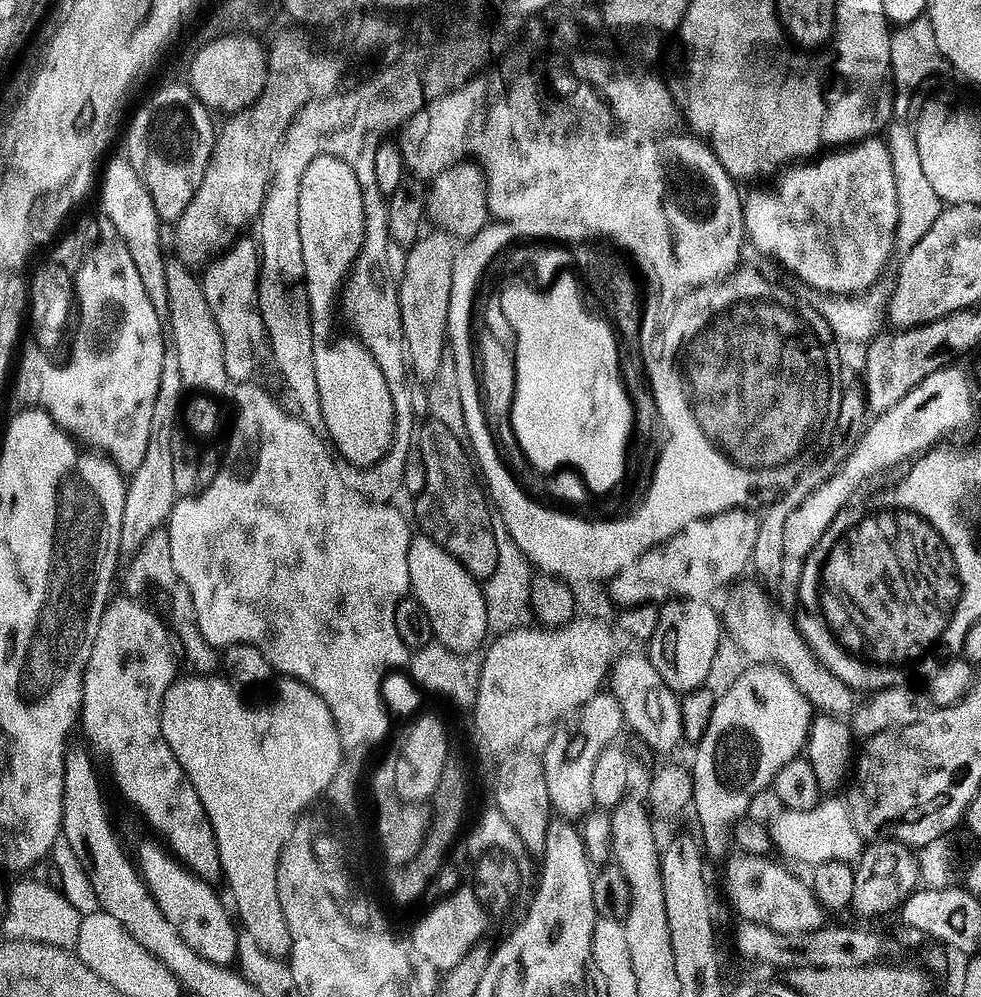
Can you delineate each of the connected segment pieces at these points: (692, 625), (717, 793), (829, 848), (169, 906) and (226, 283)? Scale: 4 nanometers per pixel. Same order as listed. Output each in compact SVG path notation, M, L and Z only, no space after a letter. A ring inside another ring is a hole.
M707 599L703 600L674 600L665 603L660 608L660 621L658 630L654 638L650 641L650 659L654 669L662 674L663 681L666 682L670 690L679 694L697 692L699 688L706 685L710 678L710 666L713 665L714 654L718 650L719 642L722 637L722 616L719 611L711 608Z
M773 664L748 666L730 692L717 699L714 718L710 718L710 730L706 730L706 738L702 738L702 742L695 749L696 765L691 765L690 768L692 804L694 812L696 808L697 818L700 819L700 828L704 831L702 847L709 857L727 857L733 851L734 825L747 817L750 802L754 802L758 794L771 789L786 762L801 759L802 753L808 747L813 719L812 704L787 673Z
M828 798L822 800L818 807L808 811L785 811L783 815L776 819L770 826L770 835L772 837L773 847L794 862L806 864L809 868L815 868L818 865L830 861L842 861L851 863L859 861L864 851L864 841L854 829L853 820L849 816L847 803L838 798Z
M152 840L146 841L140 848L138 871L144 883L152 891L152 896L158 902L162 914L166 914L170 926L174 926L174 930L182 934L182 942L186 942L190 950L202 954L206 962L214 962L223 968L235 965L241 933L238 931L237 921L230 908L228 913L227 906L220 901L219 894L212 889L215 887L209 881L195 876L163 843Z
M248 238L237 239L227 252L217 256L202 272L206 302L210 302L210 314L214 314L214 322L218 322L222 334L226 374L233 385L249 383L256 372L260 250L255 239L244 239Z

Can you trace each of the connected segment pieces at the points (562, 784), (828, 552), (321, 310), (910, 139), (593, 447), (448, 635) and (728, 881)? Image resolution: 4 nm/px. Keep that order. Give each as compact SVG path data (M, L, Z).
M599 694L586 702L567 723L555 729L556 737L542 752L542 759L552 806L561 817L584 818L597 807L593 791L595 763L604 751L619 741L616 739L625 728L623 708L614 695Z
M837 520L832 524L829 531L823 535L822 541L818 546L811 551L811 554L802 562L802 576L805 583L802 582L798 586L798 598L800 604L794 611L794 619L796 625L800 631L800 634L805 637L808 647L811 653L817 657L828 671L836 676L841 676L844 679L846 685L850 686L850 689L855 693L871 694L873 692L881 692L884 689L892 689L897 687L901 683L900 674L898 672L886 672L886 670L872 670L872 668L864 668L860 666L858 662L850 660L848 656L844 656L840 649L836 648L835 641L832 641L832 637L827 633L827 627L824 624L823 616L820 615L819 601L817 600L816 591L814 591L815 579L820 572L821 561L826 561L826 558L832 556L832 552L837 548L839 543L843 543L850 528L849 525L845 525L842 520Z
M319 156L306 166L306 174L302 174L301 197L299 199L299 219L298 230L300 231L300 241L302 242L302 262L304 263L304 288L308 292L308 305L312 315L312 341L314 342L314 374L318 378L318 394L320 395L320 405L322 406L322 428L330 441L331 447L338 453L339 459L345 465L353 464L353 469L363 470L372 468L392 449L394 434L396 433L396 411L394 410L394 398L390 394L390 386L386 382L382 369L375 361L374 354L364 345L363 340L352 336L336 336L336 312L338 316L338 305L342 300L344 285L348 282L348 277L352 274L352 267L356 265L356 260L360 256L360 251L366 240L366 202L364 201L364 191L358 182L358 174L346 162L342 162L333 156Z
M908 122L889 123L886 129L886 143L890 150L890 158L894 158L894 182L898 182L900 221L896 231L896 247L901 253L906 254L911 248L918 246L918 242L926 234L930 234L930 226L938 222L940 213L944 211L946 205L938 198L938 194L934 194L934 186L930 186L929 180L926 179L922 157L918 154L915 127Z
M573 280L559 281L559 285L550 294L534 294L533 291L513 289L503 299L503 305L508 317L511 317L516 338L520 343L518 353L518 403L516 403L513 429L520 432L523 448L528 450L528 455L532 457L532 461L539 464L541 468L554 468L564 464L580 464L580 468L584 468L584 476L588 476L588 484L592 484L592 488L612 488L612 484L616 484L616 480L620 478L620 468L624 466L624 441L627 439L629 421L632 421L633 417L622 390L621 373L616 370L600 372L604 368L602 361L584 360L584 352L594 351L599 346L600 340L602 344L602 338L608 336L609 330L606 328L604 321L601 318L587 320L583 316L578 293L576 292L576 284Z
M423 534L412 538L410 582L411 595L429 615L433 634L439 643L459 654L476 654L485 647L484 639L488 640L490 633L481 581L475 580L449 552L438 546L438 542Z
M736 854L728 862L728 869L724 872L724 888L741 921L778 930L778 934L817 932L825 927L824 907L818 902L807 879L799 880L790 869L775 864L768 856Z

